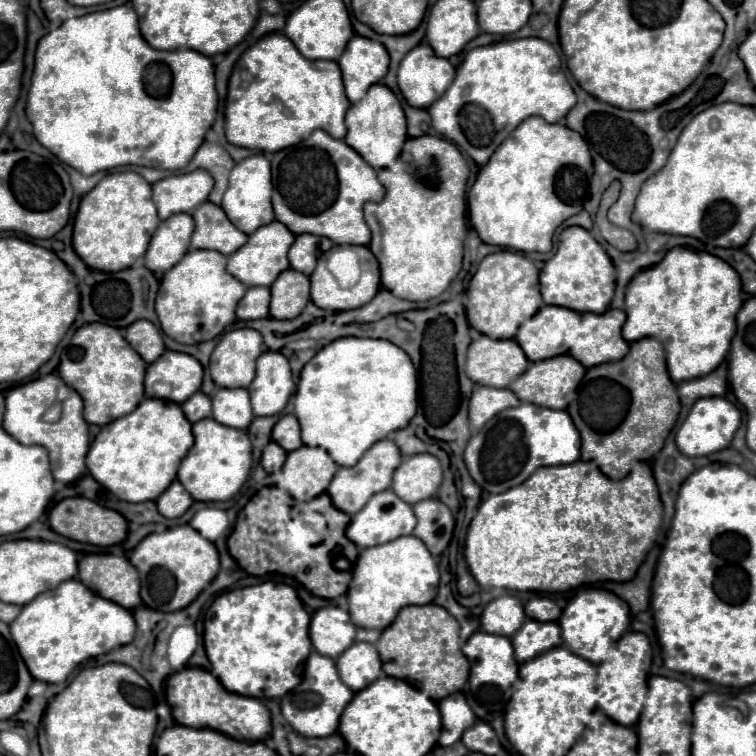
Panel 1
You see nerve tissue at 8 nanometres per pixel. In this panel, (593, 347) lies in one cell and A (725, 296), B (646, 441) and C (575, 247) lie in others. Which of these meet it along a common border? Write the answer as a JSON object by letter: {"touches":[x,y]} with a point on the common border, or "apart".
{"A":{"touches":[623,335]},"B":{"touches":[611,361]},"C":{"touches":[598,312]}}

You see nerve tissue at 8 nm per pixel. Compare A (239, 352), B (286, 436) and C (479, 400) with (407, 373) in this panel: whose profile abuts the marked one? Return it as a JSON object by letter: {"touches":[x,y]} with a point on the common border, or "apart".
{"A":"apart","B":{"touches":[299,428]},"C":"apart"}

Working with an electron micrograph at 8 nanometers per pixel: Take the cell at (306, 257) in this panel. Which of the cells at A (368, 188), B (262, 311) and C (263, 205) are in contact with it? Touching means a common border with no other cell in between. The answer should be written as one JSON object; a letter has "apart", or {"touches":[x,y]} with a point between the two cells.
{"A":{"touches":[317,235]},"B":"apart","C":"apart"}

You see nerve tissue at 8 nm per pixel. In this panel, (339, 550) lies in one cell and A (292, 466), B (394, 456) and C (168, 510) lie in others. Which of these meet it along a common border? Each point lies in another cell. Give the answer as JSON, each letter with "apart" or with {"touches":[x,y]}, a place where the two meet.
{"A":{"touches":[300,499]},"B":{"touches":[332,501]},"C":"apart"}

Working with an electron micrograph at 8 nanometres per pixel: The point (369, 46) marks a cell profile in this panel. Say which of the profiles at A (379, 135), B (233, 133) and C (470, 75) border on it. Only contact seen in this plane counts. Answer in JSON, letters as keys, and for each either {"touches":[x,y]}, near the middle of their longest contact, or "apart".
{"A":{"touches":[366,92]},"B":{"touches":[343,82]},"C":"apart"}

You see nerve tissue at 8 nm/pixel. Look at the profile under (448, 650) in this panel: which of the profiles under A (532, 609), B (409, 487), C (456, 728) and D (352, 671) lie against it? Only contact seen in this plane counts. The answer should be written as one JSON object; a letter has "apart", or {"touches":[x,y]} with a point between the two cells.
{"A":"apart","B":"apart","C":{"touches":[449,695]},"D":{"touches":[379,656]}}

